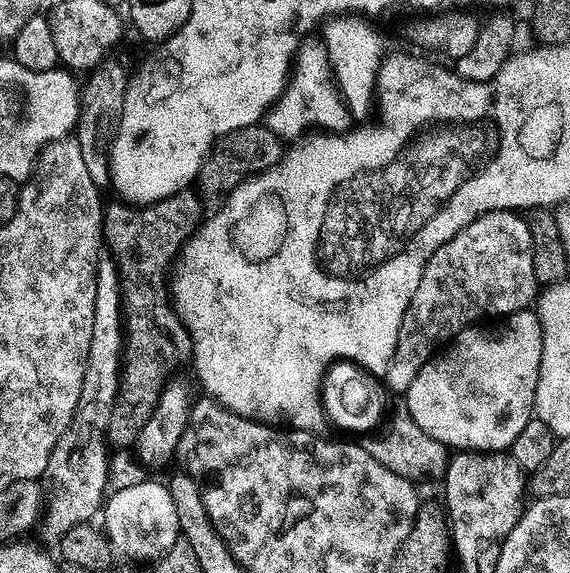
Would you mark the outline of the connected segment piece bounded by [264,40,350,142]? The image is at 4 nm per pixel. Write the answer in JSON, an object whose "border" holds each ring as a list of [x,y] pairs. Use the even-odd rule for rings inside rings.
{"border":[[[310,40],[301,45],[284,93],[268,110],[264,122],[279,138],[288,142],[301,139],[303,132],[314,125],[318,127],[316,129],[332,134],[341,133],[349,127],[349,111],[337,92],[327,48],[321,41]]]}

